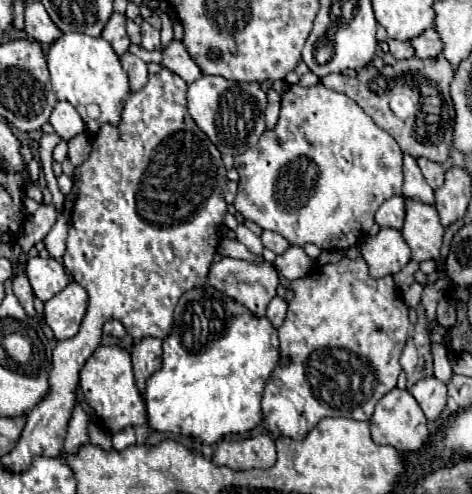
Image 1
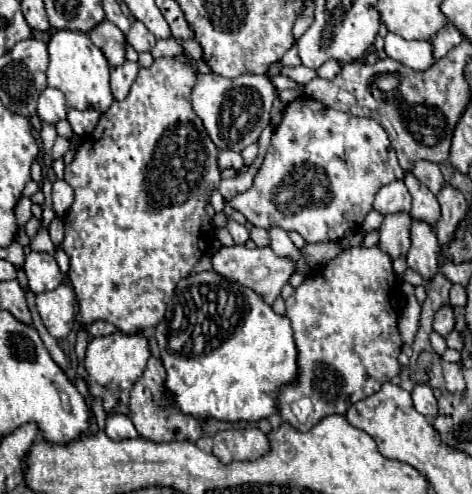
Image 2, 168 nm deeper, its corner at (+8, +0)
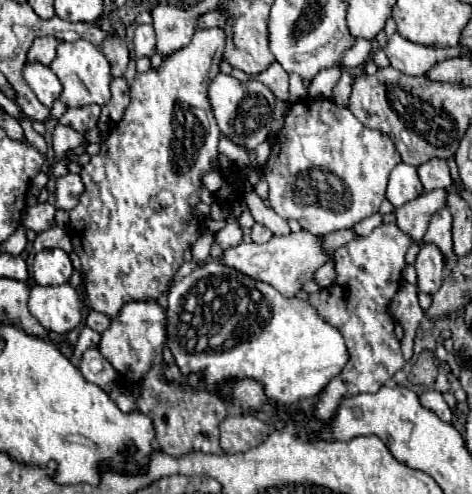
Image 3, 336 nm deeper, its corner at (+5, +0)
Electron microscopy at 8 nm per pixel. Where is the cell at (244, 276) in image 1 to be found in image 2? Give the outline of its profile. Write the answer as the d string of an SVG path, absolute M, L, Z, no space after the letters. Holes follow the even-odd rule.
M232 245L232 247L222 247L214 257L212 257L214 271L222 275L228 281L240 283L252 291L256 291L264 303L272 305L274 299L280 295L280 289L288 283L290 275L294 273L294 265L288 259L276 257L270 247L256 247L248 249L244 245Z

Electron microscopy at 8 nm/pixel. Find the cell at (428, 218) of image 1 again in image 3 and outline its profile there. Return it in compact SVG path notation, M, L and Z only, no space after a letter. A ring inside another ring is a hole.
M423 245L417 261L415 261L415 269L417 269L417 289L421 293L437 293L441 283L443 283L443 255L435 245Z

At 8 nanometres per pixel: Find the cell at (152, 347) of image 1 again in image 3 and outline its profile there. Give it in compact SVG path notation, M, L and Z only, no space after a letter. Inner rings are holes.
M155 365L141 383L141 395L137 397L137 409L151 415L157 431L157 445L171 457L185 457L189 453L223 455L219 445L219 423L227 417L227 407L211 393L201 393L177 383L167 383L163 375L165 365Z

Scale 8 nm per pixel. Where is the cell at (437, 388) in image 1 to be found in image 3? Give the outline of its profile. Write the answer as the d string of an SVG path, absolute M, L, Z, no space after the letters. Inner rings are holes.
M429 389L429 391L425 391L419 399L421 399L421 405L423 405L425 409L433 411L433 413L435 413L437 417L441 417L443 421L447 421L447 423L453 421L453 413L451 413L449 405L445 403L445 399L443 399L443 395L441 395L439 391Z

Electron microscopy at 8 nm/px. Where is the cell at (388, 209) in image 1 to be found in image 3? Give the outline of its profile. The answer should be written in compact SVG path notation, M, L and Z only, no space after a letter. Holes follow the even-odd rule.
M399 163L389 177L389 185L387 185L387 199L395 205L401 207L403 203L419 197L423 193L423 185L417 177L417 167L407 165L407 163Z

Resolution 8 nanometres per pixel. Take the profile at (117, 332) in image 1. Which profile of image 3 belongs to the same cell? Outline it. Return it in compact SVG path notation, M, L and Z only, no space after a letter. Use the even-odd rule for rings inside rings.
M91 311L91 313L87 315L87 325L89 325L93 331L99 331L99 333L103 333L103 331L109 327L109 323L111 323L111 319L109 319L105 313Z

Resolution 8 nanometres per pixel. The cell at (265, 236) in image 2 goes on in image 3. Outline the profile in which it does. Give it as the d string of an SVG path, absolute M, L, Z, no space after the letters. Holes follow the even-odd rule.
M255 223L253 225L253 229L251 229L251 239L255 241L255 243L267 243L269 239L271 239L271 231L265 227L265 225L259 225L259 223Z

